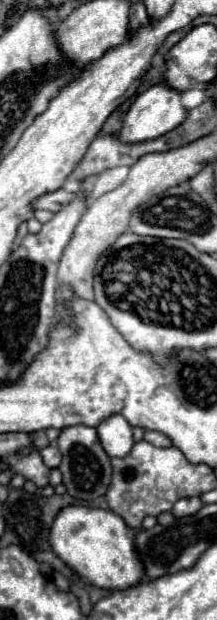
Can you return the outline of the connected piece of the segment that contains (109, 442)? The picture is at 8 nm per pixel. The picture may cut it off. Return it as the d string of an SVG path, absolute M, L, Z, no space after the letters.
M111 414L97 426L99 442L109 456L127 456L131 452L133 432L129 422L121 414Z

